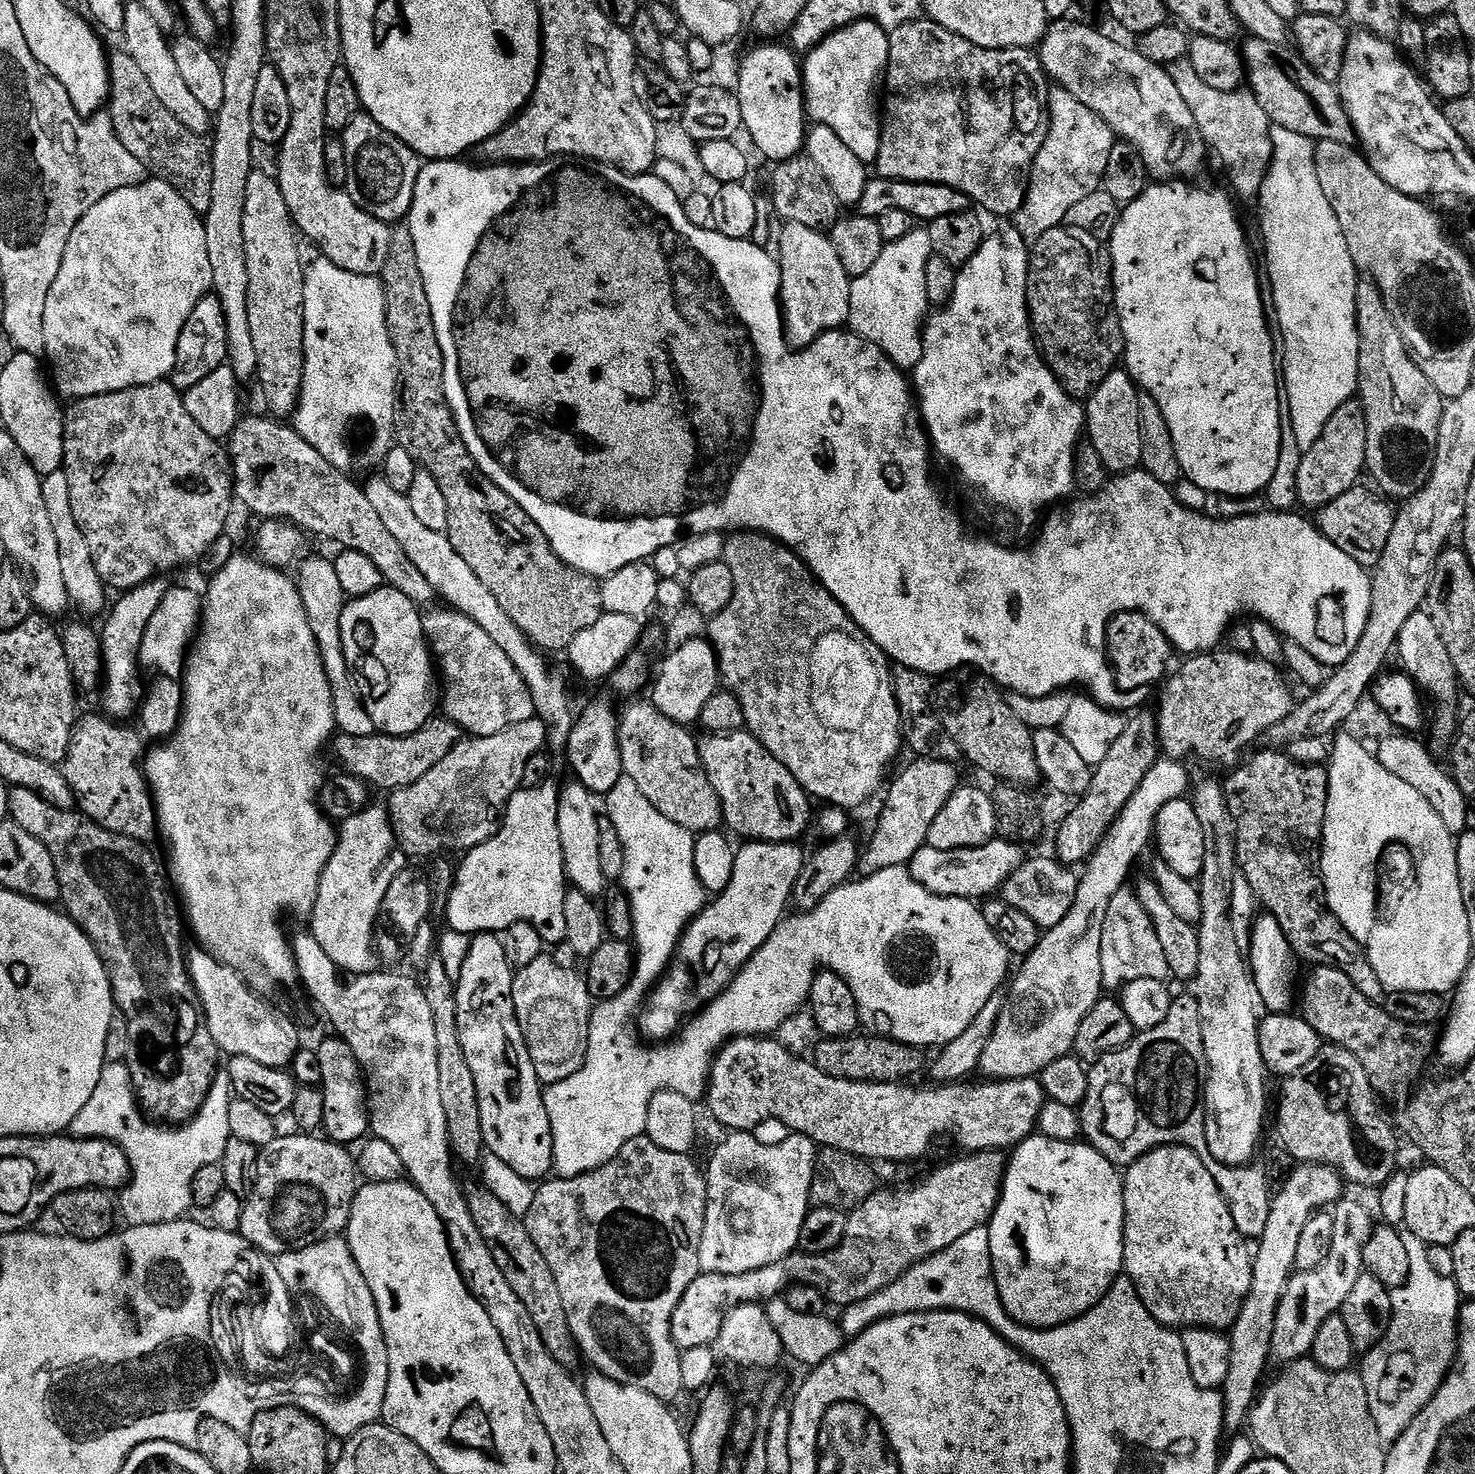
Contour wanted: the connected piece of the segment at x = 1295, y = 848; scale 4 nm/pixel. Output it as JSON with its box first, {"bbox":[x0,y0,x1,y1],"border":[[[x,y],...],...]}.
{"bbox":[1223,750,1386,1002],"border":[[[1268,750],[1272,752],[1256,752],[1249,758],[1245,764],[1240,764],[1228,776],[1228,781],[1223,781],[1224,797],[1228,803],[1230,814],[1236,819],[1236,863],[1238,865],[1239,875],[1244,875],[1244,880],[1248,883],[1248,888],[1264,903],[1263,911],[1267,915],[1273,916],[1278,922],[1278,926],[1282,926],[1282,934],[1286,934],[1286,938],[1290,942],[1293,952],[1301,961],[1309,960],[1309,965],[1319,966],[1321,968],[1337,968],[1342,970],[1342,974],[1346,974],[1346,978],[1350,978],[1350,982],[1354,982],[1354,986],[1358,986],[1358,990],[1366,996],[1368,1000],[1377,1002],[1383,1001],[1386,995],[1384,984],[1378,978],[1378,974],[1374,974],[1374,966],[1370,966],[1368,956],[1360,949],[1360,944],[1351,934],[1342,926],[1342,922],[1328,908],[1328,902],[1324,899],[1324,890],[1322,887],[1321,877],[1318,875],[1317,865],[1313,858],[1319,857],[1320,845],[1324,838],[1324,819],[1326,818],[1326,802],[1328,801],[1328,770],[1327,767],[1318,764],[1299,764],[1290,759],[1290,757],[1280,750]]]}

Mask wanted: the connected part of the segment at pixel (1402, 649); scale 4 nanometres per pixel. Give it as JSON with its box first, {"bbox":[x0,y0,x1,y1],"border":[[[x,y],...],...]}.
{"bbox":[1395,610,1458,746],"border":[[[1421,610],[1410,618],[1406,618],[1406,624],[1396,639],[1395,655],[1400,655],[1400,664],[1403,671],[1416,683],[1417,689],[1425,697],[1432,696],[1436,704],[1436,717],[1431,717],[1432,736],[1438,743],[1444,746],[1451,745],[1458,727],[1458,715],[1456,716],[1456,692],[1458,693],[1458,681],[1454,664],[1450,662],[1450,654],[1446,651],[1446,642],[1438,638],[1438,629],[1428,617],[1427,611]]]}

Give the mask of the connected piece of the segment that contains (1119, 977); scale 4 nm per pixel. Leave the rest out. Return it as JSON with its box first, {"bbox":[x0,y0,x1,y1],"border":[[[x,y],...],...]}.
{"bbox":[1102,890,1169,990],"border":[[[1122,890],[1114,894],[1108,907],[1106,922],[1102,926],[1102,974],[1104,988],[1108,990],[1119,990],[1138,978],[1162,981],[1169,979],[1166,954],[1162,954],[1162,942],[1158,942],[1152,920],[1138,902],[1135,891]]]}

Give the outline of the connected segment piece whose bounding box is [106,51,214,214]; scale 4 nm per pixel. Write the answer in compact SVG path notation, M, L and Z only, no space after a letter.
M127 51L112 52L108 61L110 81L110 103L106 111L112 117L112 125L117 138L142 162L155 179L164 180L196 212L201 214L210 210L210 182L214 182L212 173L212 149L205 137L194 134L158 102L154 89L150 87L150 78L142 74L142 66L134 62Z

